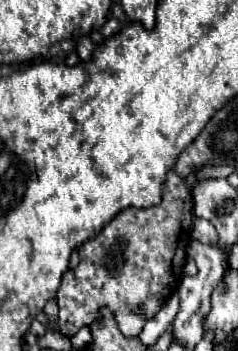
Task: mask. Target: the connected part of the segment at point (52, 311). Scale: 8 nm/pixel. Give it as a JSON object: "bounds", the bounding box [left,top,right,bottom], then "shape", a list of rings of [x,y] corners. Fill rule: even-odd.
{"bounds":[43,299,59,330],"shape":[[[56,299],[49,300],[43,310],[49,319],[47,327],[51,330],[55,330],[57,328],[56,323],[57,323],[58,312],[59,312]]]}

